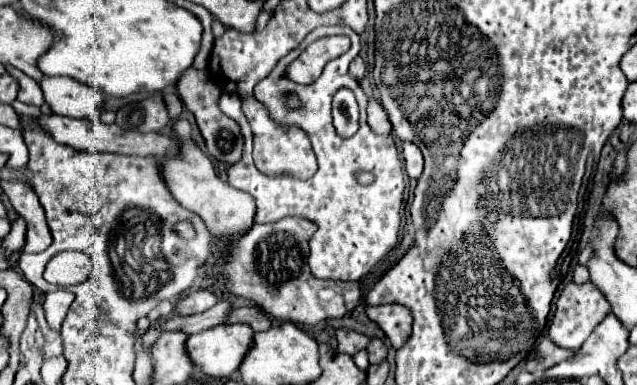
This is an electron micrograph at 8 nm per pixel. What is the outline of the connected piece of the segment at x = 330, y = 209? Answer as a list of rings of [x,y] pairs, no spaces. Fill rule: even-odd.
[[[317,27],[311,31],[293,51],[303,51],[309,43],[313,43],[317,37],[323,35],[347,35],[351,39],[351,49],[343,53],[340,57],[330,61],[324,68],[321,77],[311,83],[311,85],[297,85],[289,79],[283,77],[285,67],[295,60],[294,55],[290,52],[285,55],[275,69],[257,83],[255,87],[255,99],[267,105],[271,111],[273,119],[281,125],[299,125],[301,129],[307,131],[313,151],[317,155],[319,171],[315,177],[307,181],[289,181],[289,179],[275,179],[267,177],[257,167],[253,165],[251,149],[253,149],[253,133],[251,127],[241,111],[241,101],[237,93],[223,93],[219,99],[219,107],[225,115],[235,119],[241,127],[241,133],[245,137],[245,149],[243,157],[239,163],[229,167],[229,183],[235,189],[247,191],[253,195],[257,203],[257,215],[255,223],[271,223],[277,221],[279,217],[287,215],[297,215],[313,221],[317,225],[317,231],[311,239],[311,253],[309,253],[309,267],[315,277],[321,279],[339,279],[339,281],[357,281],[363,275],[371,271],[375,263],[379,263],[397,243],[399,227],[401,227],[401,203],[403,203],[403,191],[405,191],[405,173],[403,173],[403,163],[399,159],[393,135],[377,135],[371,131],[367,125],[367,97],[359,83],[346,75],[346,65],[349,69],[353,57],[357,57],[361,49],[359,35],[349,29],[349,27]],[[347,87],[355,93],[357,103],[361,107],[361,127],[359,127],[359,143],[357,143],[357,133],[349,139],[341,139],[335,133],[333,121],[331,121],[331,99],[333,95],[341,89]],[[293,93],[299,97],[301,105],[295,111],[281,111],[281,101],[285,109],[285,99],[287,95]],[[369,161],[369,163],[365,163]],[[367,171],[373,175],[373,183],[361,185],[355,174],[357,172]]]

